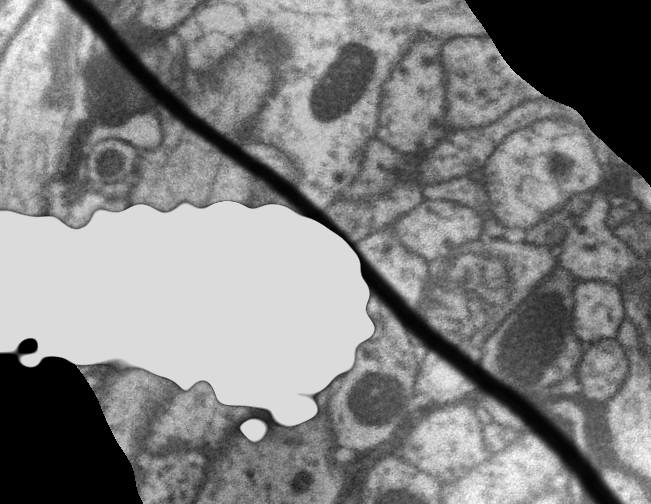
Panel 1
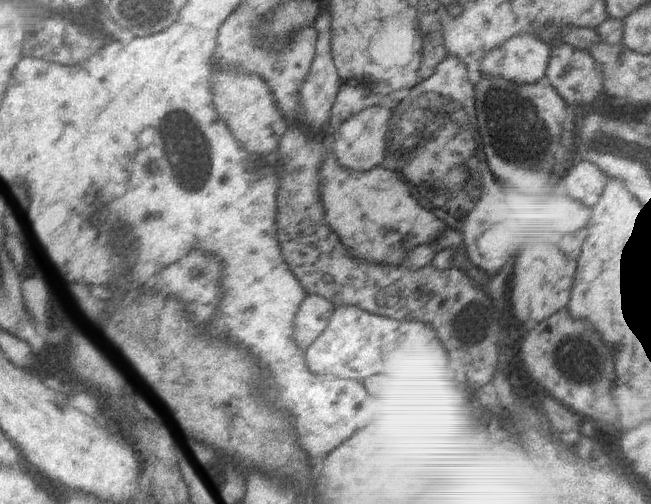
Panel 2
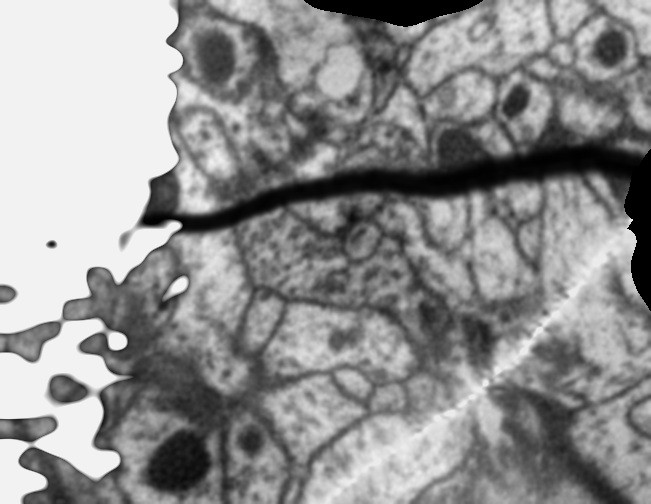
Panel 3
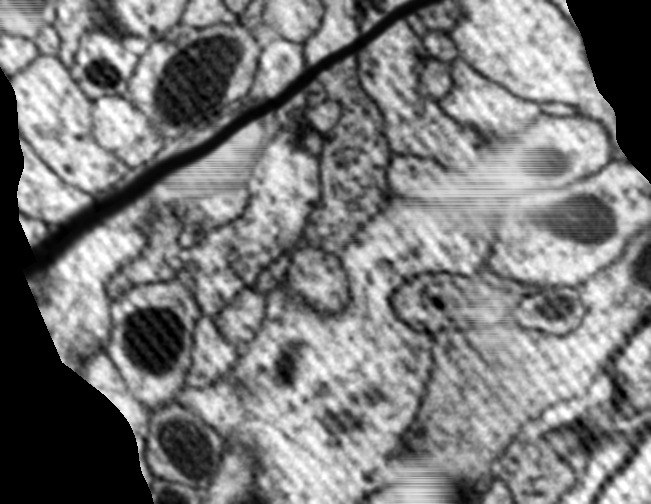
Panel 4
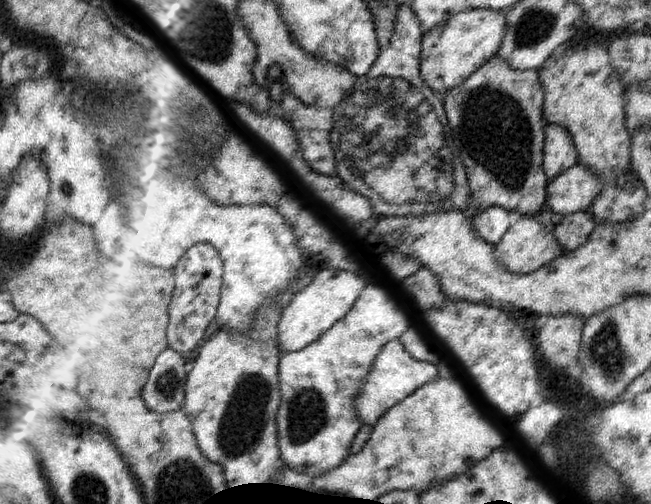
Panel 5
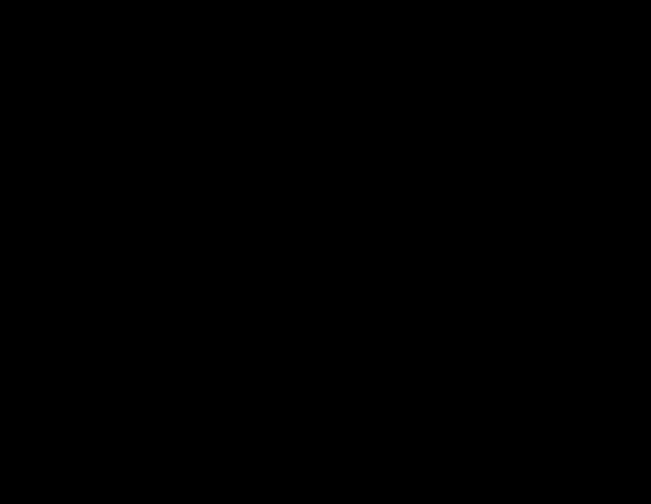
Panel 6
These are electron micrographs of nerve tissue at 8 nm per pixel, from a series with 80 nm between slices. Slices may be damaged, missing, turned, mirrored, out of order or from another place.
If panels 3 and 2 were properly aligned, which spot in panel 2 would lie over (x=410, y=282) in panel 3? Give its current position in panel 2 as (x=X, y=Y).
(x=455, y=295)

